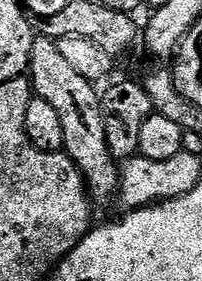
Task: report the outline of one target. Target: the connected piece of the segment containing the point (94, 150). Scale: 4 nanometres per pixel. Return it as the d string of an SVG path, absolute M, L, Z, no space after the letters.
M41 36L33 37L27 73L30 75L35 97L46 100L46 104L58 111L66 135L63 153L76 162L84 176L84 185L88 187L89 195L93 199L108 198L111 194L113 197L120 188L121 167L106 144L106 128L102 124L97 87L64 59L62 52L58 52L55 40Z

